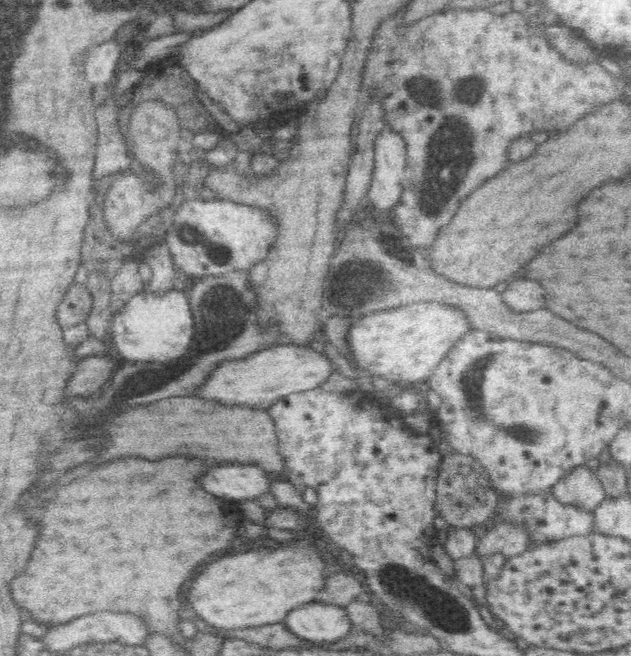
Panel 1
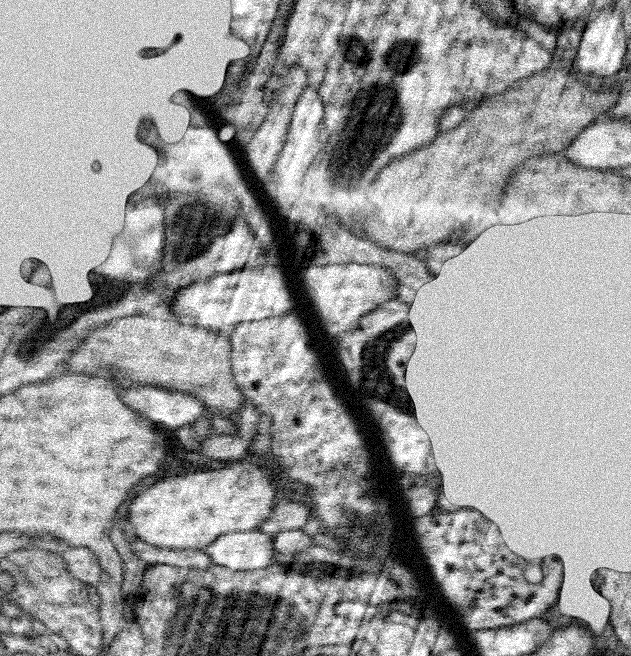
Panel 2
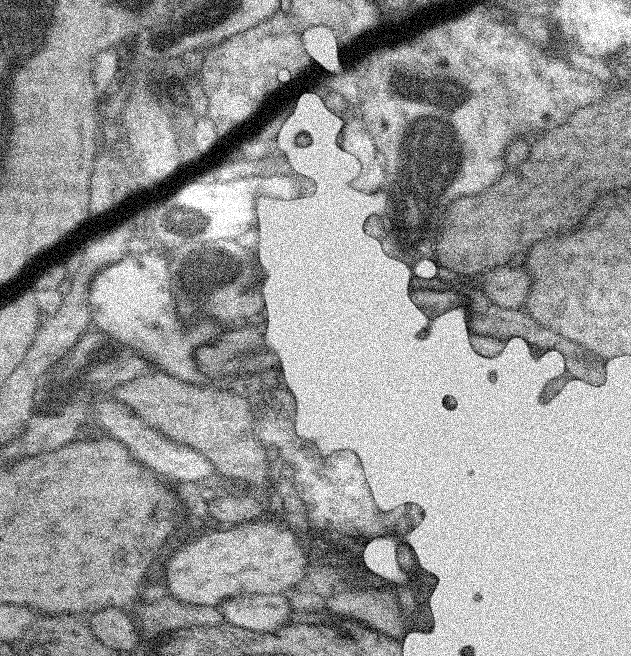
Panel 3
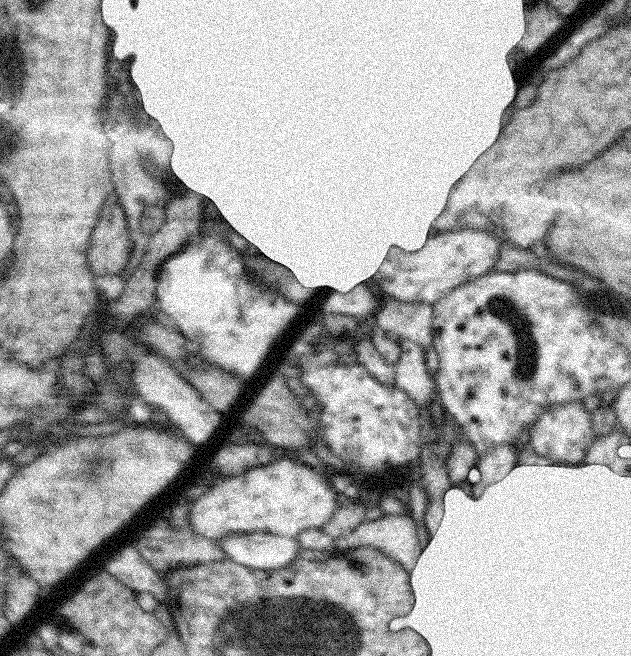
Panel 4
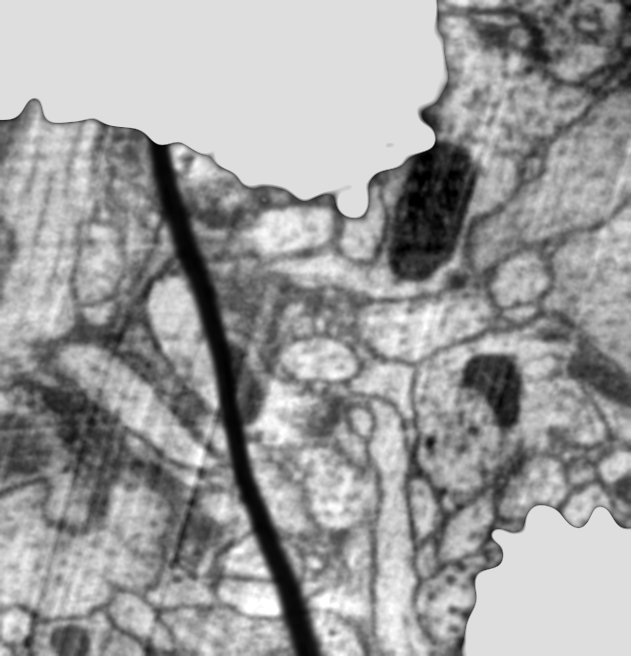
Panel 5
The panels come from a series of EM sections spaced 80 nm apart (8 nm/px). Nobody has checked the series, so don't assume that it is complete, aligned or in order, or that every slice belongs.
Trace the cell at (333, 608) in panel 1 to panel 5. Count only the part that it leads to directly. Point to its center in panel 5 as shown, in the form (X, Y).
(269, 600)

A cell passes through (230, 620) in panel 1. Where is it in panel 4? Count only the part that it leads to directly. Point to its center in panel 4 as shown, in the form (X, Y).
(279, 499)

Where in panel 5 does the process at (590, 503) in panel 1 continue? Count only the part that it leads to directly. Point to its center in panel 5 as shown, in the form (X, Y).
(536, 491)

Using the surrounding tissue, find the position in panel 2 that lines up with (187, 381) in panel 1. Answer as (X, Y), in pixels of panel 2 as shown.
(143, 303)

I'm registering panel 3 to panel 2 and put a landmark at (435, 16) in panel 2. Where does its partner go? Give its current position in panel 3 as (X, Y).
(481, 49)

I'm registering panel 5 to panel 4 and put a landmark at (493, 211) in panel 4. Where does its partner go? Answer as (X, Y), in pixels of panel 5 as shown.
(474, 286)

